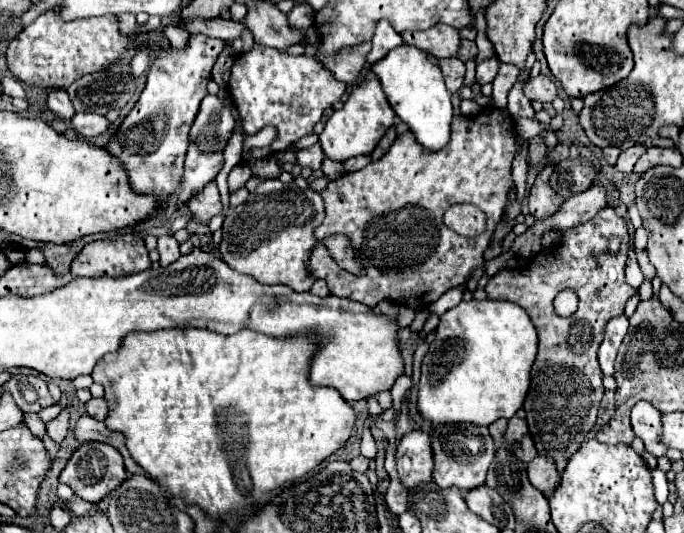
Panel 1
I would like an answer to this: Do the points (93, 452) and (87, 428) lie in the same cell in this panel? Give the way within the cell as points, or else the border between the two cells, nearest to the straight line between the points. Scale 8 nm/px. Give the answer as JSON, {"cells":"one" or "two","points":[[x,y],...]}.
{"cells":"two","points":[[81,442],[102,442],[114,446],[122,454],[128,475]]}

